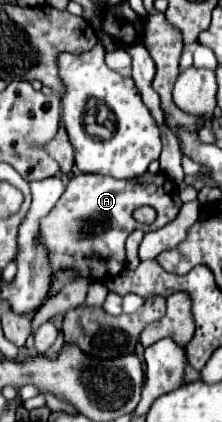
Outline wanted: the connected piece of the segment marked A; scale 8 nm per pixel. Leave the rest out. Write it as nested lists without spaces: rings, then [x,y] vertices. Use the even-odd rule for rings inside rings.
[[[86,173],[72,177],[58,205],[46,217],[40,219],[38,239],[48,249],[48,263],[52,273],[48,297],[56,297],[64,285],[80,277],[86,277],[90,281],[108,281],[116,277],[126,265],[126,249],[124,249],[126,237],[136,229],[148,233],[164,227],[178,215],[180,207],[182,201],[178,197],[178,185],[162,173],[156,175],[144,173],[140,179],[130,181],[120,181],[104,175],[86,175]],[[142,205],[150,205],[156,209],[158,217],[152,225],[142,225],[132,219],[132,211]],[[98,261],[104,263],[116,261],[116,267],[96,269]]]

